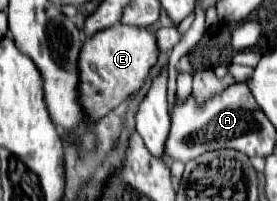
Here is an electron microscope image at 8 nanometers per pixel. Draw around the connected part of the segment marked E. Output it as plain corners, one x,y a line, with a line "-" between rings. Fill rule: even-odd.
116,23
86,39
84,51
80,53
80,103
84,103
84,111
100,119
132,93
140,91
152,67
158,63
158,53
156,35
146,27

